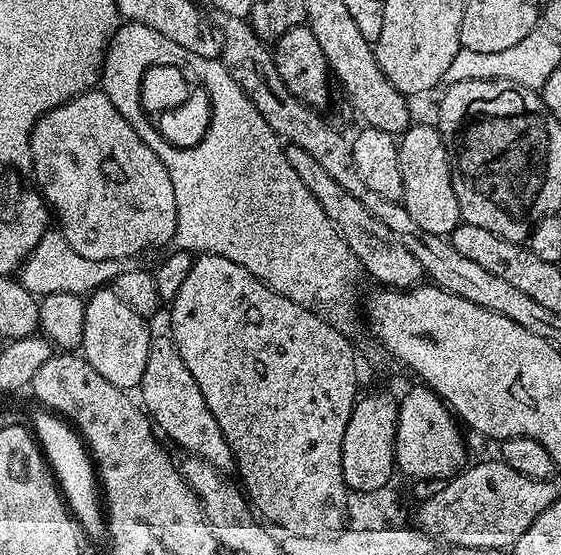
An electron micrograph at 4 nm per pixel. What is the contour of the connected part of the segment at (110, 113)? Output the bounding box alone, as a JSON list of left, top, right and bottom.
[30,91,177,259]

